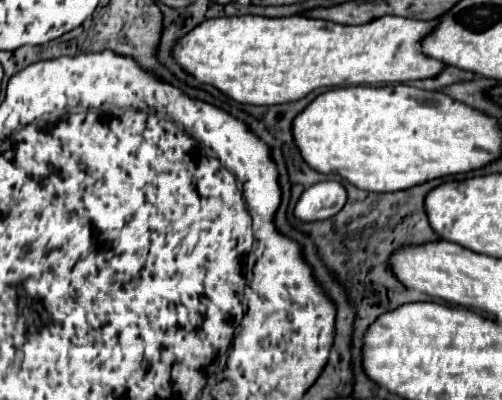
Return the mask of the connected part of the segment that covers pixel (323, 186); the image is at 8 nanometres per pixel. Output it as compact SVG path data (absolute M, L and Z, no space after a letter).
M334 180L318 182L302 192L300 200L296 202L294 216L302 222L332 218L342 210L344 202L346 202L346 190L340 182Z

